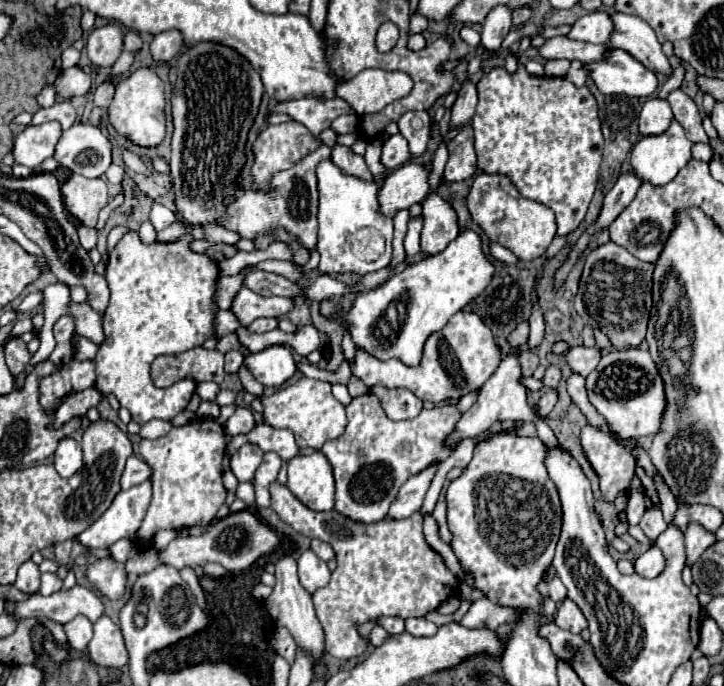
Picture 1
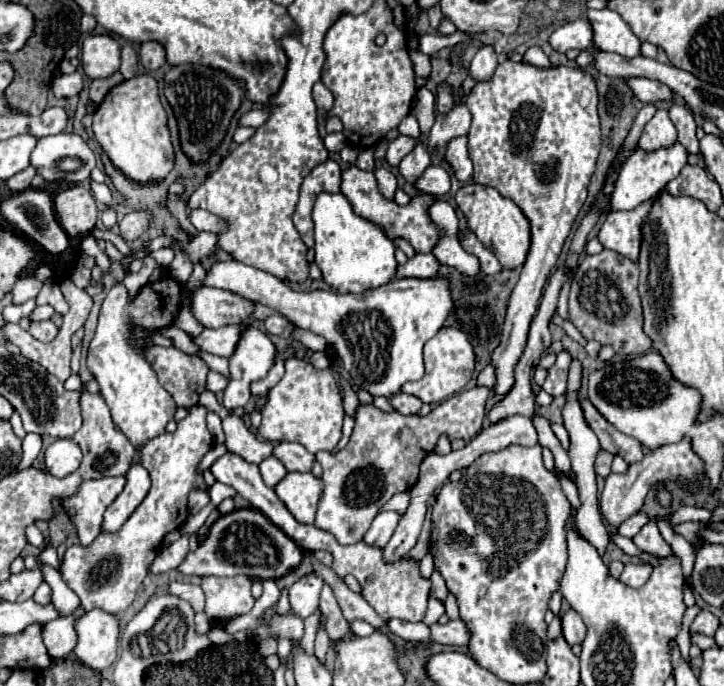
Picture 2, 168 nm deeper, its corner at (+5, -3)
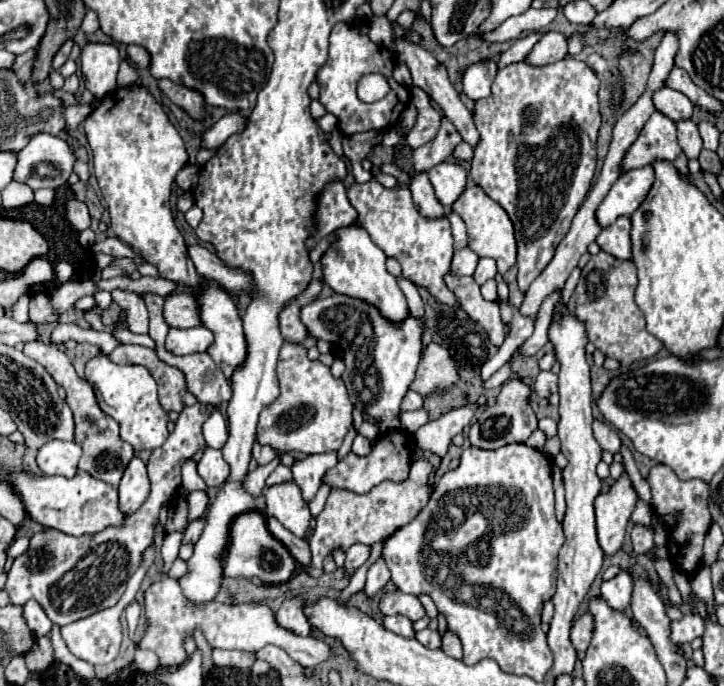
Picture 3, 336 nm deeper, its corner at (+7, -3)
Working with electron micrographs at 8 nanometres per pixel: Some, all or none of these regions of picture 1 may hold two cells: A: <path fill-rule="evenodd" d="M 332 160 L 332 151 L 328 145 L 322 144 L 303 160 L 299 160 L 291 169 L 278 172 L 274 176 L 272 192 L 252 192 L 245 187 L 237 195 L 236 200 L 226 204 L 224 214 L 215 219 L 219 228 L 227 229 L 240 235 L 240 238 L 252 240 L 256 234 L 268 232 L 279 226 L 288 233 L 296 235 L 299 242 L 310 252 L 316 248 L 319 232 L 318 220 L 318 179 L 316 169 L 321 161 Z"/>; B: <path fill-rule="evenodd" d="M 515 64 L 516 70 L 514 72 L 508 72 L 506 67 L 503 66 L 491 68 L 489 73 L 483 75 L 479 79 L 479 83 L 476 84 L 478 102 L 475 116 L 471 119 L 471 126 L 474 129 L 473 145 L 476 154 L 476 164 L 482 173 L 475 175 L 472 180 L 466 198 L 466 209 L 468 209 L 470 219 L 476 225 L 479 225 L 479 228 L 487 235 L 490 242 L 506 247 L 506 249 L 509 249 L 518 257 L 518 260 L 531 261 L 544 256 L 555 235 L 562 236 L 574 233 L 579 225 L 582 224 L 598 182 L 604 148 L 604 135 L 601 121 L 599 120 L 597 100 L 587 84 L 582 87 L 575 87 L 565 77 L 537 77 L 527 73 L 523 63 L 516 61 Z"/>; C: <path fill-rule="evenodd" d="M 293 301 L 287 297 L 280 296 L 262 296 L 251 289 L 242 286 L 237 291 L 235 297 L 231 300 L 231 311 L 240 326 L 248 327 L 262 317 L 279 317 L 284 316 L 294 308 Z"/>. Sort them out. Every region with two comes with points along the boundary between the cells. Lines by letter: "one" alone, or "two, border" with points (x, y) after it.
A: one
B: two, border (482, 173), (505, 175), (522, 196), (544, 204), (554, 214), (556, 234)
C: one

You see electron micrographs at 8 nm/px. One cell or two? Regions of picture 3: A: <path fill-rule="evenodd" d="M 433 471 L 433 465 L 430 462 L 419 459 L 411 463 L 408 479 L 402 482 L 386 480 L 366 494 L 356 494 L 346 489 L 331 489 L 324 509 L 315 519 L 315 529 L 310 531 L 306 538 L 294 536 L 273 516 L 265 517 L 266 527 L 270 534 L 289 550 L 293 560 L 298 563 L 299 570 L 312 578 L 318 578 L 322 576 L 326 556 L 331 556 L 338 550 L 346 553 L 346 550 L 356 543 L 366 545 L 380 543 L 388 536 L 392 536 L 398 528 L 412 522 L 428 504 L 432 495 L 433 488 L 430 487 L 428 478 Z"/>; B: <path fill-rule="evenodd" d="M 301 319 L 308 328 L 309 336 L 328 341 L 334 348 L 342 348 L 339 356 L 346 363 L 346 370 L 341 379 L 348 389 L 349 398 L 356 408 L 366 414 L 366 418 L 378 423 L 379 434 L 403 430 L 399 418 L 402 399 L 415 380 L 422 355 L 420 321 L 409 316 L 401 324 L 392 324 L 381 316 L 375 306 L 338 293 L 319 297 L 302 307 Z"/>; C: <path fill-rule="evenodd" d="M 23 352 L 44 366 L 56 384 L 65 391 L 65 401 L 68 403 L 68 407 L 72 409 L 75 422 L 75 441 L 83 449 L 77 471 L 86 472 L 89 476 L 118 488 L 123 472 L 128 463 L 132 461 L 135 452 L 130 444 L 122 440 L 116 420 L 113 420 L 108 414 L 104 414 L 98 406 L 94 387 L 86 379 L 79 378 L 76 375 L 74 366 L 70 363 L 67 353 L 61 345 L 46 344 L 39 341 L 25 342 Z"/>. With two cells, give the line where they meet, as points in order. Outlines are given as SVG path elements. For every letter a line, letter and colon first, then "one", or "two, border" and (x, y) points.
A: two, border (306, 538), (310, 562), (305, 566), (303, 564), (299, 566)
B: one
C: one

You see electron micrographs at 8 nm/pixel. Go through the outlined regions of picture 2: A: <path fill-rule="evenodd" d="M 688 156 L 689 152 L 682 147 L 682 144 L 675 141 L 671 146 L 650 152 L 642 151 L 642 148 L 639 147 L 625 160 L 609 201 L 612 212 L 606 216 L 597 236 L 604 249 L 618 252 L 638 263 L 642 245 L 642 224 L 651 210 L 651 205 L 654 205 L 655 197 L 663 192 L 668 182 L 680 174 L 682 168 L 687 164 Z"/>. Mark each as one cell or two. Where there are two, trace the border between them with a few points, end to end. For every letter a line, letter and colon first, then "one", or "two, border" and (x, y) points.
A: two, border (654, 199), (646, 199), (629, 210), (611, 210)

